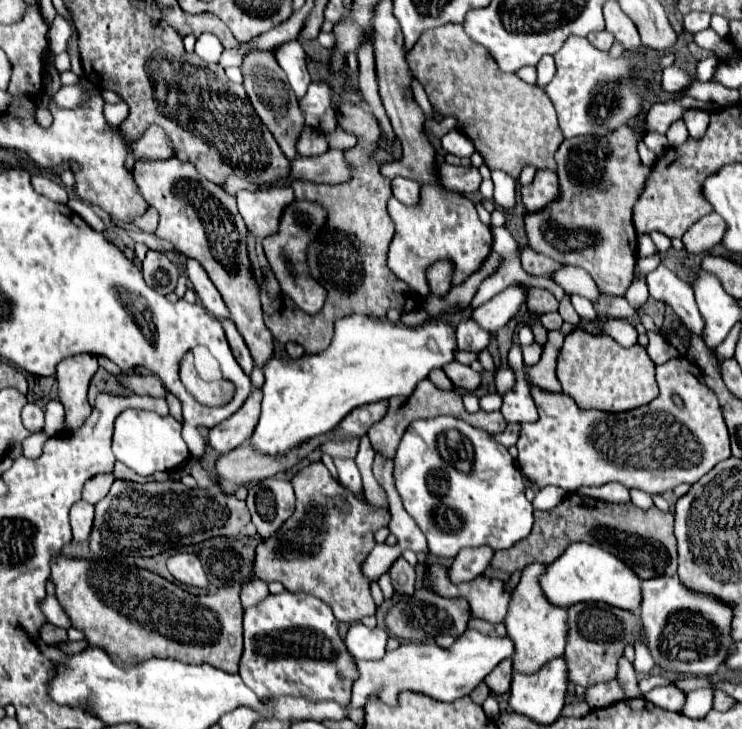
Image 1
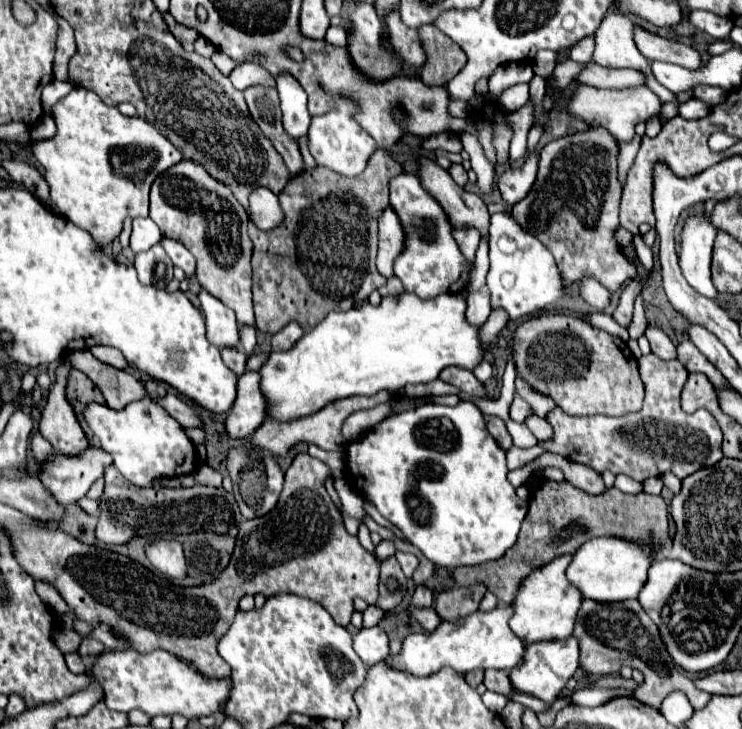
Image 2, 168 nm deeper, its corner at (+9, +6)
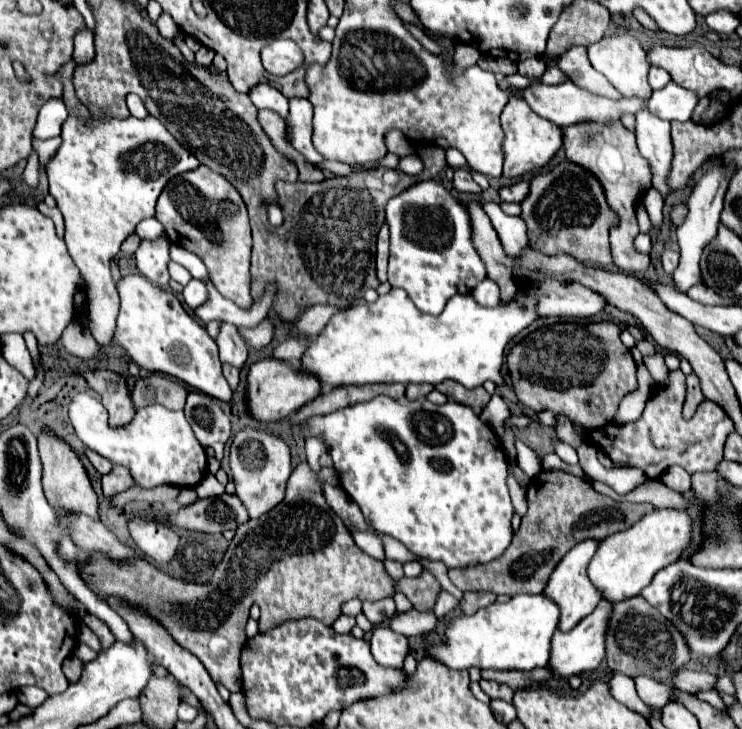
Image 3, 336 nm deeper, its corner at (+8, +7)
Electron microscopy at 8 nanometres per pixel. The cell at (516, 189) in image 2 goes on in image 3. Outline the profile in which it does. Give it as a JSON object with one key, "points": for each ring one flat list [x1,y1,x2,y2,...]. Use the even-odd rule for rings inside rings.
{"points":[[518,182,510,188,502,188,500,198,502,198,502,202,522,202,528,194,528,188,530,188,528,182]]}

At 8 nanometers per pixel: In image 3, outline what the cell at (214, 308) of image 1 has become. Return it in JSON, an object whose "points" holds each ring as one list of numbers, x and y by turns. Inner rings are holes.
{"points":[[228,322,222,324,216,344,220,348,220,360,242,370,242,366,248,358,248,348,246,348,246,344,234,324,228,324]]}

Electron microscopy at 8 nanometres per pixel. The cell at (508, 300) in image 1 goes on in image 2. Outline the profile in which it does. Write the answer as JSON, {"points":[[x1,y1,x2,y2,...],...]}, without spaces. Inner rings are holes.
{"points":[[491,215,489,247,491,269,487,273,487,287,491,293,491,309,505,309,509,319,519,319,561,299,563,279,557,271,553,255,543,247,537,237,523,231,511,215]]}

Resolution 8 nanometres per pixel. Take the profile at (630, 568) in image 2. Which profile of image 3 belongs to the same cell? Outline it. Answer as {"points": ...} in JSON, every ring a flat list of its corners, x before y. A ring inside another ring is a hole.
{"points":[[654,510,646,514,626,532,616,532,600,542,596,556,588,566,592,584,610,602,622,602,638,596,646,588,652,576,664,566,682,558,684,550,692,540,692,518,686,510]]}

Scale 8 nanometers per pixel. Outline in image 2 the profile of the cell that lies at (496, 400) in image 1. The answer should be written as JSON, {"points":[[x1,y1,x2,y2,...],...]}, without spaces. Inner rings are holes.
{"points":[[461,401,459,405,455,407,449,407,449,405,433,405,433,403,427,403,427,405,421,405,417,409,411,409,411,411,403,411,403,413,397,413,393,417,389,417,387,421,381,421,377,423,361,441,351,441,347,445,347,471,345,471,345,477,347,481,351,479,351,485,363,493,363,497,367,497,371,503,377,505,379,513,389,519,395,527,399,527,403,531,403,535,429,559,433,561,435,565,439,567,447,567,447,569,455,569,459,565,479,565,479,563,487,563,487,561,493,561,493,559,499,559,507,549,511,549,517,541,517,535,519,535,519,527,521,527,521,521,527,513,527,501,519,499,517,493,515,493,515,487,507,481,507,465,505,465,505,451,499,447,499,443,489,435,487,427,485,427,485,421,483,421,483,413,481,409,471,403,471,401]]}

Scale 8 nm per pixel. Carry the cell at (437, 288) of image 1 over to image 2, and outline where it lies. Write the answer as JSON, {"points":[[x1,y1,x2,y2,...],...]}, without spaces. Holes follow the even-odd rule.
{"points":[[401,173,389,183,391,207,401,219,407,241,395,261,395,275,403,281,405,291,419,299,433,299,441,293,461,293,469,285,471,263,467,263,451,237,451,223,441,205,421,187,417,175]]}

